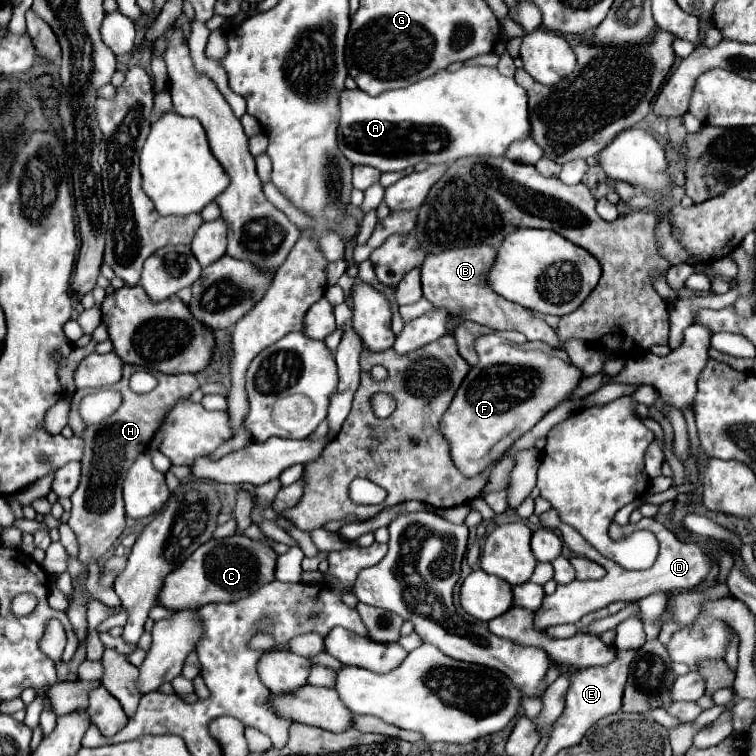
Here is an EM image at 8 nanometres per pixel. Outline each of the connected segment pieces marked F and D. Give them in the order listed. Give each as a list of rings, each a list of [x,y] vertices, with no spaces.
[[[485,335],[477,339],[477,353],[479,363],[471,367],[469,375],[463,379],[459,391],[455,393],[455,399],[451,401],[451,407],[443,413],[443,419],[439,423],[443,437],[451,447],[451,459],[465,477],[475,477],[493,461],[497,461],[507,449],[513,447],[519,435],[529,431],[547,411],[563,403],[583,377],[569,361],[559,359],[553,353],[513,345],[509,341],[503,341],[499,335]]]
[[[555,509],[551,511],[545,511],[541,515],[541,525],[543,527],[553,527],[561,539],[565,541],[565,545],[575,553],[575,555],[581,555],[581,557],[587,557],[599,565],[603,565],[607,569],[607,575],[601,579],[601,581],[573,581],[573,583],[567,583],[567,585],[557,585],[557,591],[553,595],[547,595],[541,603],[541,607],[535,611],[535,627],[539,627],[539,631],[545,631],[553,625],[561,625],[561,623],[579,623],[583,615],[591,613],[591,611],[597,611],[601,607],[607,607],[609,603],[615,603],[615,601],[637,601],[641,597],[647,597],[651,593],[657,593],[657,591],[673,591],[673,589],[691,589],[691,587],[697,587],[705,575],[709,573],[709,567],[711,567],[711,557],[705,555],[697,545],[687,545],[683,543],[673,531],[669,531],[665,525],[661,525],[657,519],[651,519],[651,517],[643,517],[639,523],[631,525],[619,525],[616,522],[612,522],[609,527],[608,533],[613,539],[621,539],[637,529],[647,529],[651,531],[657,541],[659,541],[659,555],[657,555],[657,561],[649,567],[649,569],[643,569],[643,571],[629,571],[629,569],[623,569],[621,565],[617,565],[615,561],[603,557],[597,549],[593,549],[583,537],[581,533],[575,533],[573,527],[565,527],[563,521],[559,517],[551,517],[551,515],[557,515]]]

